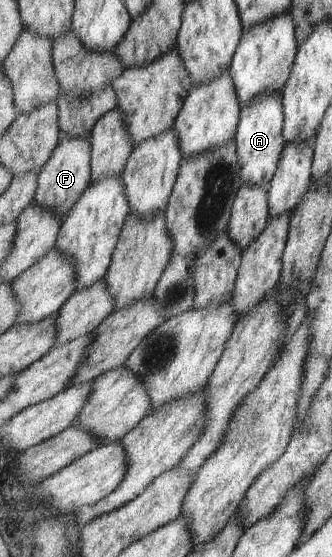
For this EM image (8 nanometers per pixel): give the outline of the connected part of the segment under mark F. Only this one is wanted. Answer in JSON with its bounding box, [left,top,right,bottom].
[35,133,92,222]

